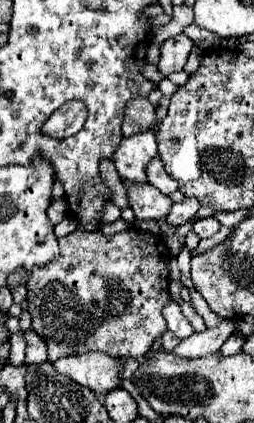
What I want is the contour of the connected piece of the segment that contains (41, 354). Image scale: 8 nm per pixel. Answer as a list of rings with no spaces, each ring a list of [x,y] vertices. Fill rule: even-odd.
[[[26,330],[24,340],[26,340],[26,364],[42,364],[42,362],[46,362],[48,354],[46,354],[44,340],[34,330]]]

